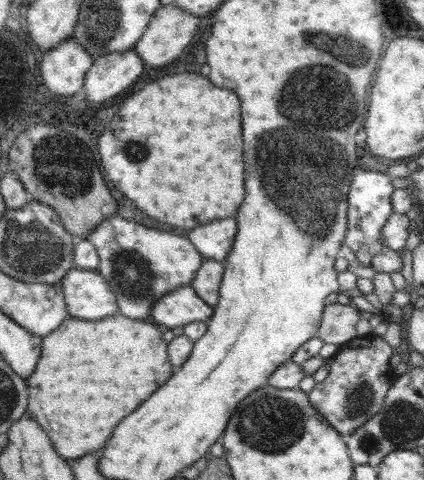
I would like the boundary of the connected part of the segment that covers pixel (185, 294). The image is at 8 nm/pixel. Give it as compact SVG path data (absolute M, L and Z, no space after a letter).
M191 285L180 286L152 304L150 316L172 330L190 322L210 320L213 308L200 298Z

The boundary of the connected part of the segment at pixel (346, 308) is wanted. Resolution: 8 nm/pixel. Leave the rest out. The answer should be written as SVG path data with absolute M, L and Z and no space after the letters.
M328 304L324 308L316 336L324 344L340 346L356 337L356 324L360 318L360 310L353 304Z

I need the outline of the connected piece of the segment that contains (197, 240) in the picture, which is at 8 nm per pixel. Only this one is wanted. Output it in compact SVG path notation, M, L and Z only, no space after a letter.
M234 217L207 222L190 230L188 239L201 254L202 259L223 263L228 256L237 233Z

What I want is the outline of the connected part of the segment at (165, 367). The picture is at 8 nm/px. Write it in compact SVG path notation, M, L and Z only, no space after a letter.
M118 312L95 321L68 317L62 321L62 324L56 330L43 337L42 346L40 347L41 355L37 362L38 366L26 379L28 388L28 408L26 408L26 414L32 416L38 422L38 426L48 434L48 438L50 438L56 454L61 458L66 458L66 460L68 458L80 458L88 450L96 450L96 448L106 446L106 442L112 436L112 432L118 426L118 422L124 416L128 416L132 410L136 410L140 406L140 402L144 402L152 392L156 392L172 376L172 364L170 364L169 358L166 356L166 342L162 340L162 334L158 332L158 329L151 323L134 320L134 318L122 316Z

